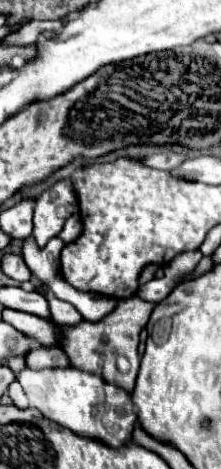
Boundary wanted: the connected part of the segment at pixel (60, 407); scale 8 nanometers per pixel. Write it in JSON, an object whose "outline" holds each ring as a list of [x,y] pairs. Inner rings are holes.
{"outline":[[[26,367],[18,373],[18,383],[28,395],[30,407],[38,409],[50,421],[66,429],[72,429],[78,435],[96,437],[112,447],[118,447],[132,435],[136,421],[136,407],[130,395],[124,389],[102,381],[98,375],[80,371],[76,367],[66,369],[54,367],[42,371],[32,371]]]}

